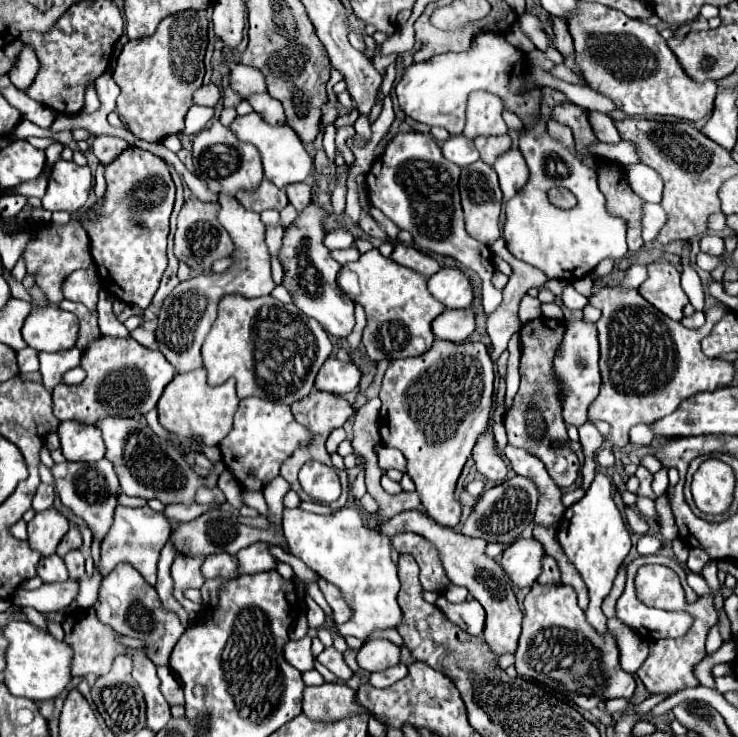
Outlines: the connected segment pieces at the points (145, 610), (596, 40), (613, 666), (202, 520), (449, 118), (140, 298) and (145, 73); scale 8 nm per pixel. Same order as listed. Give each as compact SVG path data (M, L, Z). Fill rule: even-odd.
M118 564L102 580L98 590L96 616L98 620L102 620L102 624L108 624L118 634L144 640L147 644L147 656L156 666L170 666L170 652L184 634L184 626L180 624L178 616L174 616L172 612L164 612L156 590L150 584L146 584L140 572L134 570L130 564Z
M578 4L578 16L572 16L568 24L576 46L578 68L590 88L612 98L628 116L676 116L690 122L710 116L720 88L718 80L700 84L686 76L656 28L602 4Z
M538 582L532 586L524 598L522 634L516 648L518 676L548 684L580 708L592 710L610 698L632 698L636 688L634 676L622 672L618 660L616 636L610 632L598 636L598 632L594 632L570 586L542 586Z
M276 476L264 490L264 498L268 502L268 508L270 508L270 528L268 530L260 530L260 528L250 528L242 522L238 522L238 514L236 510L230 506L230 504L224 504L224 506L214 506L214 510L208 510L204 512L202 516L198 516L196 520L190 520L190 522L184 522L180 524L174 534L170 536L174 548L176 548L176 554L186 554L186 556L210 556L214 552L226 552L226 554L234 554L254 542L272 542L272 544L278 544L278 546L284 546L284 538L278 530L278 524L282 520L282 510L284 510L284 496L286 492L290 490L290 484L282 478L282 476Z
M482 32L474 38L468 52L440 54L406 68L402 80L396 84L396 96L406 116L428 126L442 126L452 136L462 134L466 126L466 102L474 90L498 94L504 98L506 110L512 110L526 122L532 122L532 118L540 112L540 90L534 88L524 96L518 94L524 82L524 66L526 54L508 44L504 36Z
M128 146L112 162L104 164L104 178L106 178L104 196L92 208L80 212L80 222L88 232L92 260L102 278L102 286L118 300L144 310L150 306L152 296L160 286L162 272L166 270L166 264L168 264L166 238L170 230L168 218L174 206L174 182L162 158L136 146Z
M186 10L166 16L158 30L150 38L140 40L128 40L118 56L116 70L112 72L112 78L120 86L120 96L116 100L116 112L120 118L126 120L130 132L146 142L160 142L164 136L170 134L182 134L184 132L184 116L194 106L192 94L202 86L204 78L204 57L208 44L208 20L204 12L198 10Z

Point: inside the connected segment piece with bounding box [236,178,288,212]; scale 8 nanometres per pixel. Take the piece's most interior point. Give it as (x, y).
(266, 196)

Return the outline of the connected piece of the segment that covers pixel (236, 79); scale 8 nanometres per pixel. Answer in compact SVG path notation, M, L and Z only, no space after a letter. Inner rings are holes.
M230 62L230 86L242 98L246 98L254 92L266 92L262 72L252 68L252 66L238 64L238 62Z

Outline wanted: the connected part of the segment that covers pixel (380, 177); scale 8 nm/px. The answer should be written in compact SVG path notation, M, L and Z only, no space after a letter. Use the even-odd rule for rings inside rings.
M400 132L386 144L384 154L380 160L376 158L370 168L366 178L368 200L400 230L408 230L420 250L452 256L466 268L474 270L482 280L482 306L486 314L490 314L502 302L502 290L492 284L494 266L488 246L474 240L464 230L458 178L460 168L442 156L436 140L430 134Z

